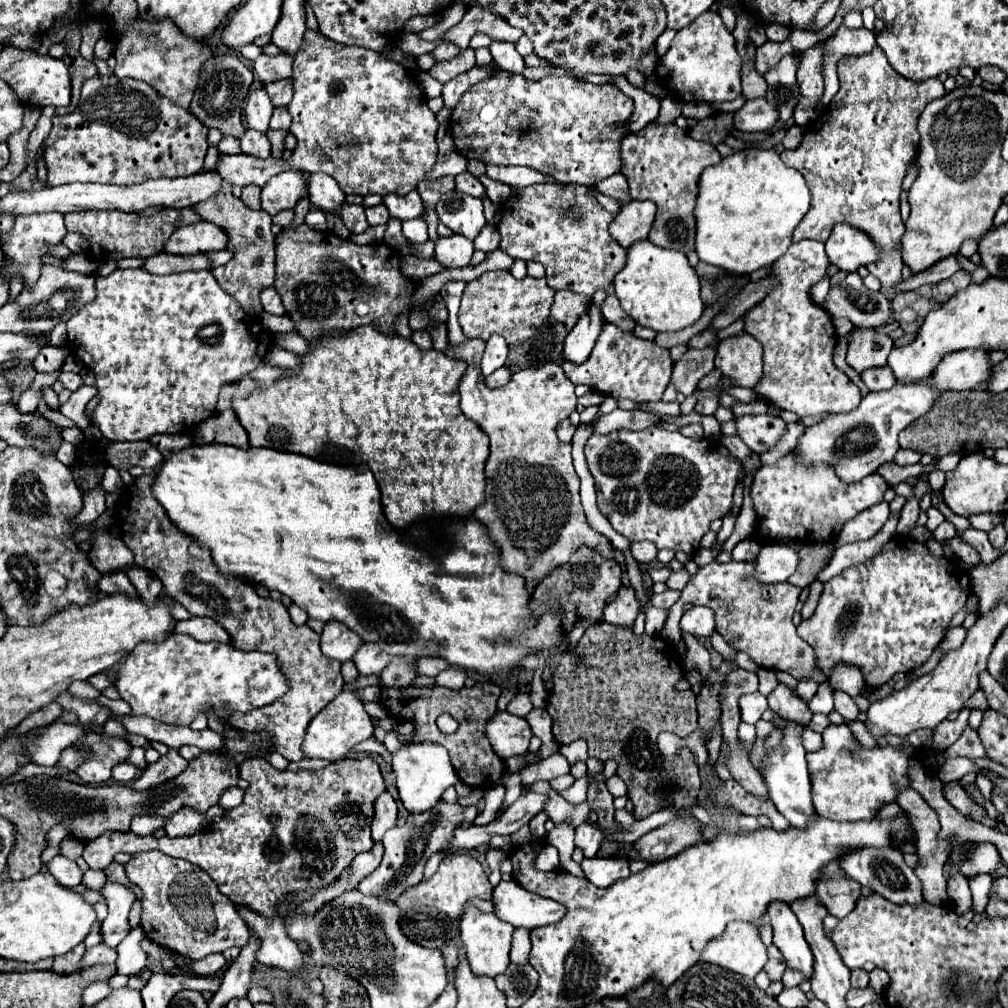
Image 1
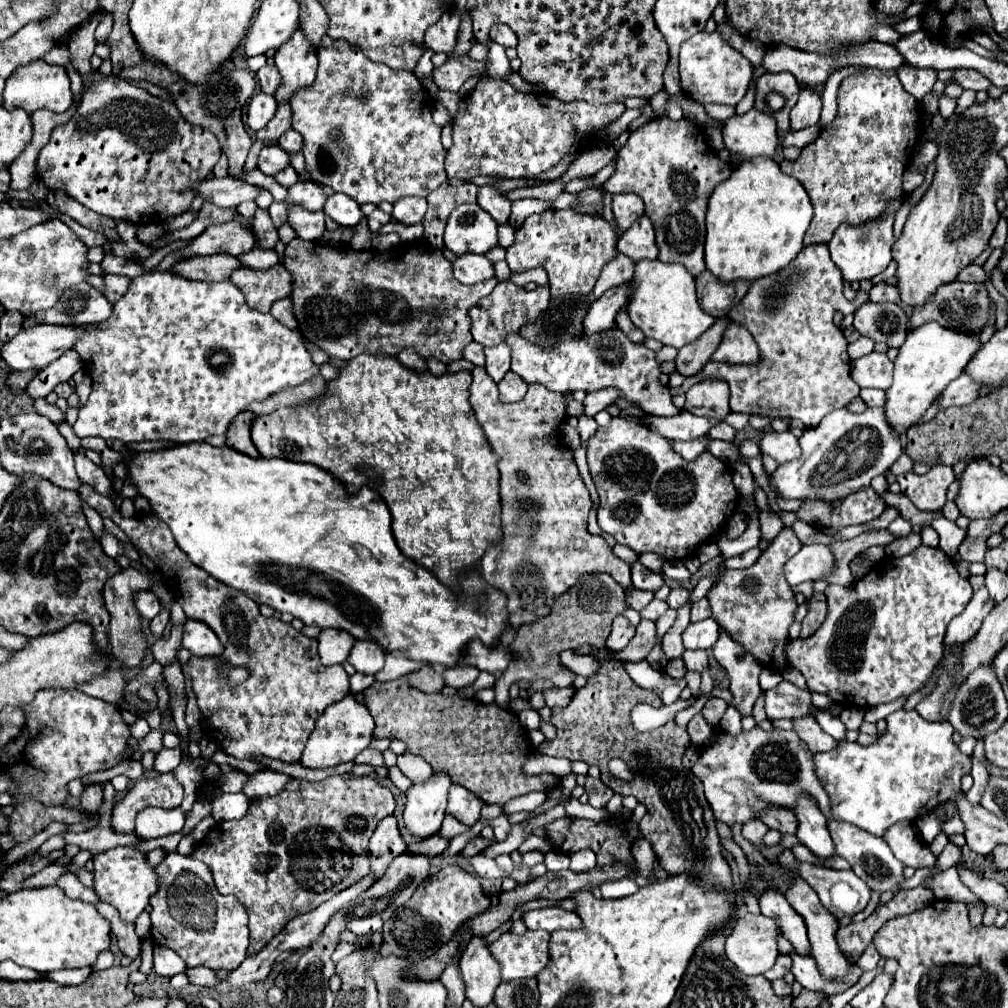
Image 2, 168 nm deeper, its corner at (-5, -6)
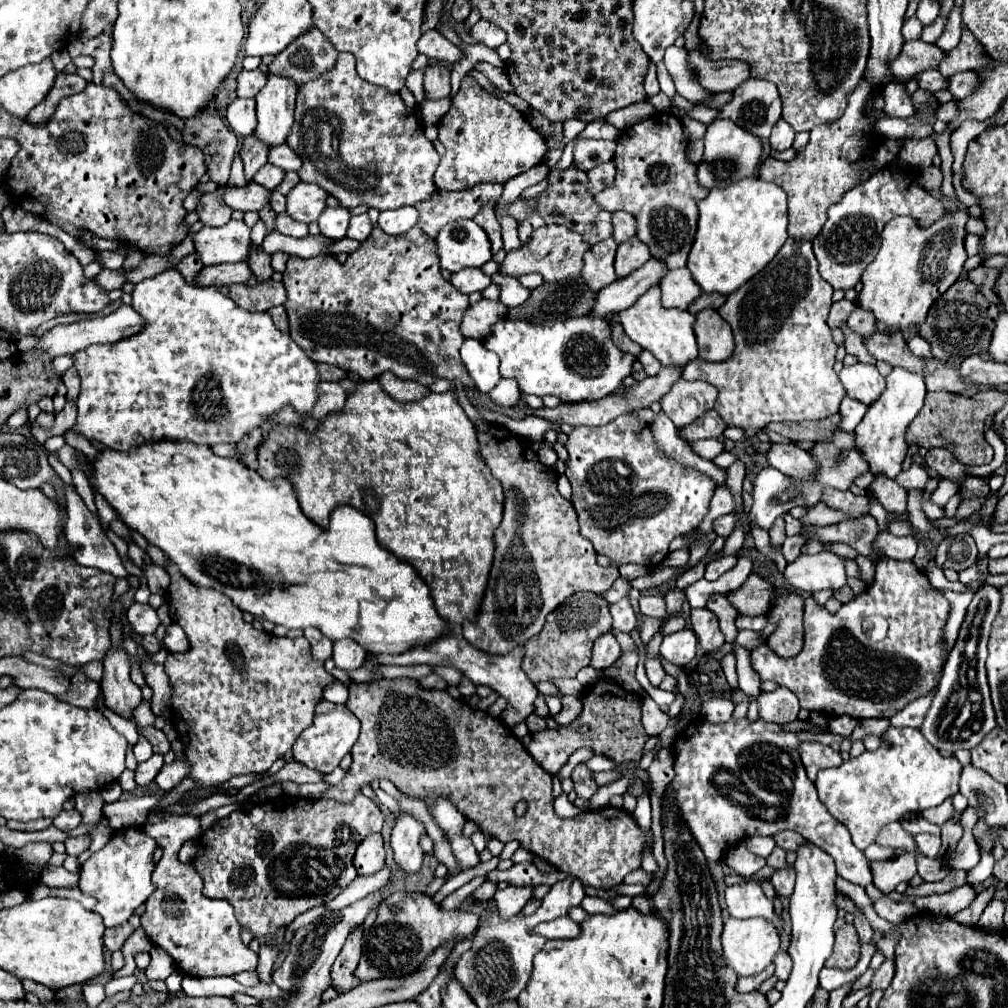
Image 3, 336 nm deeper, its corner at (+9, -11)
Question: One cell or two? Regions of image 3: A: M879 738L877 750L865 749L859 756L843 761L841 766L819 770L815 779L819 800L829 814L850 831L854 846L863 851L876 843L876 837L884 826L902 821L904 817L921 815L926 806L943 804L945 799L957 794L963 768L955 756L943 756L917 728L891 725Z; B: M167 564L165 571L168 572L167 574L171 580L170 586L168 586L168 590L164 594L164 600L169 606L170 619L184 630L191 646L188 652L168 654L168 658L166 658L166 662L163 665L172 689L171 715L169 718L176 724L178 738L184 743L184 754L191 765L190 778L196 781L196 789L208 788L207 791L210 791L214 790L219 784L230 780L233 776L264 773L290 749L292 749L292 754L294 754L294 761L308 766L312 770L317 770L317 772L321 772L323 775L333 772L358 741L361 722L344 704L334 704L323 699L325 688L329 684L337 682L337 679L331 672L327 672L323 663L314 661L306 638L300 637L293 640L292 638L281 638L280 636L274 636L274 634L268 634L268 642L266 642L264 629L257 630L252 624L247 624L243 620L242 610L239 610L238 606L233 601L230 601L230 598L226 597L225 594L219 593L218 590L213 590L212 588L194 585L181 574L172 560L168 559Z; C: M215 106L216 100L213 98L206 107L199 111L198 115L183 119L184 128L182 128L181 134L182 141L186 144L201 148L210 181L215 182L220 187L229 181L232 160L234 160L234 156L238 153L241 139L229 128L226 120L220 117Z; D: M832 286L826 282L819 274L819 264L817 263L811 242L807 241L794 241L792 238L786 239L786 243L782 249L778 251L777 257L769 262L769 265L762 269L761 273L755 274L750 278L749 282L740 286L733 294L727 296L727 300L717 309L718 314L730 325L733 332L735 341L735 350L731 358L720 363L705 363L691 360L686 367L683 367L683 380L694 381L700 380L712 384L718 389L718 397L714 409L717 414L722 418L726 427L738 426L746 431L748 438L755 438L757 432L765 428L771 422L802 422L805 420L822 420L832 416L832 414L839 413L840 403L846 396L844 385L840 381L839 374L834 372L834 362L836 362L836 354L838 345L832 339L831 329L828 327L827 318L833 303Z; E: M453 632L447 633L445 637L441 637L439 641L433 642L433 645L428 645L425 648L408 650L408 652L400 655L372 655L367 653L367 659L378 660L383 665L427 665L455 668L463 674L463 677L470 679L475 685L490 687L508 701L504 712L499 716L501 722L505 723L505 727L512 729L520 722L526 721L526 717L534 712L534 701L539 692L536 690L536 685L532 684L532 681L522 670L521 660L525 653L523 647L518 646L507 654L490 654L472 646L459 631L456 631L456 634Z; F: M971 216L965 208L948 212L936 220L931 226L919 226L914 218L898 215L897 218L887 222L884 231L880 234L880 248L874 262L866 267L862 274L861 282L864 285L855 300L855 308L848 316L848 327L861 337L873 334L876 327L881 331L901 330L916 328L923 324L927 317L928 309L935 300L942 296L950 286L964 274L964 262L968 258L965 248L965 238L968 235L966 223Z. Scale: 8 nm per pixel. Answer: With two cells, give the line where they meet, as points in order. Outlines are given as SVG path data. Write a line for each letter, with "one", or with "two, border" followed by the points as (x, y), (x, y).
A: one
B: two, border (322, 698), (315, 706), (310, 725), (297, 737), (292, 748)
C: one
D: one
E: one
F: two, border (855, 305), (861, 305), (865, 309), (869, 309), (873, 313), (877, 326)

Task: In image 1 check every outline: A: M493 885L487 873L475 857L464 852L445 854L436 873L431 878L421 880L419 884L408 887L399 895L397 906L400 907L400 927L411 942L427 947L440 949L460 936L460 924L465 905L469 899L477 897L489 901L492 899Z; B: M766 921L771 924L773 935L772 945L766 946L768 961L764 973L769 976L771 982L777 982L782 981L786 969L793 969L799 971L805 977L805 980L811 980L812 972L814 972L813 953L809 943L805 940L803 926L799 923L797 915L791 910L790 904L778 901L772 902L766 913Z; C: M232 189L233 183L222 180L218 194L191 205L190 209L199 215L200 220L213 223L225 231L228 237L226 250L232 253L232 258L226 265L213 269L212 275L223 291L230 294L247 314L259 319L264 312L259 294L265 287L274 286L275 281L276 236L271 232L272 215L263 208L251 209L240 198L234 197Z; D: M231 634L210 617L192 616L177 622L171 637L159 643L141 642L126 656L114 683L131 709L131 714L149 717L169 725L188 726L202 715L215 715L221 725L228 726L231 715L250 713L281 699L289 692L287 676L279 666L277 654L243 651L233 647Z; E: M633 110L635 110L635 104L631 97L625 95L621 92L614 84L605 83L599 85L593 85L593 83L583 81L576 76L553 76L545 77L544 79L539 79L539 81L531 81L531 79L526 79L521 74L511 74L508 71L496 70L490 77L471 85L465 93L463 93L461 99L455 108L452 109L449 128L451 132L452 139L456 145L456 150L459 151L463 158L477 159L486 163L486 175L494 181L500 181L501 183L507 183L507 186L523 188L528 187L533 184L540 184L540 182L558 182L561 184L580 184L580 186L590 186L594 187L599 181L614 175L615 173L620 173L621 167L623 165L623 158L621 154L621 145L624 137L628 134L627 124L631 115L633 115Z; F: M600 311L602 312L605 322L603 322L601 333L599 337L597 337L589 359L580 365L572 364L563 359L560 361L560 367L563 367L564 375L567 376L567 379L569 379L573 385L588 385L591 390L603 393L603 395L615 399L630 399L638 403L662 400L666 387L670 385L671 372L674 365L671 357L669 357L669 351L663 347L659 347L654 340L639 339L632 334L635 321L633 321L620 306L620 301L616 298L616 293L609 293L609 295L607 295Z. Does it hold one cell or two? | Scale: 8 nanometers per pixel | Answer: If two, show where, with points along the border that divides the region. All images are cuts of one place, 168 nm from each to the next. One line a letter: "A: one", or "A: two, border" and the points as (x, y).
A: one
B: two, border (772, 945), (781, 953), (788, 968)
C: one
D: two, border (174, 632), (183, 632), (202, 641), (217, 641), (229, 644)
E: two, border (486, 165), (490, 163), (530, 166), (545, 174), (549, 174), (556, 181)
F: two, border (605, 322), (610, 322), (623, 330), (630, 330), (632, 332)

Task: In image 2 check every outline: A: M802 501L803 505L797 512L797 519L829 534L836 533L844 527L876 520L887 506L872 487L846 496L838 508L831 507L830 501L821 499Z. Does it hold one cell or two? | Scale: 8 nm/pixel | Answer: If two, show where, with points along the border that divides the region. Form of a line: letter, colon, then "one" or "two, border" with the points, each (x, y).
A: one

